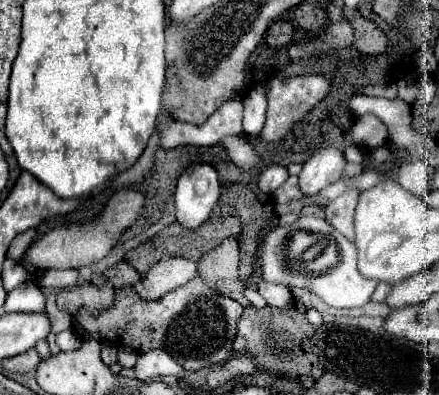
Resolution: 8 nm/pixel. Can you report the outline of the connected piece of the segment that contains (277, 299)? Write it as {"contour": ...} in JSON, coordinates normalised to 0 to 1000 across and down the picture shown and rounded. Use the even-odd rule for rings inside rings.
{"contour":[[[590,711],[585,722],[585,737],[599,747],[599,757],[608,762],[613,777],[649,777],[663,757],[663,737],[645,722],[622,722],[622,716],[604,716],[604,711]]]}

